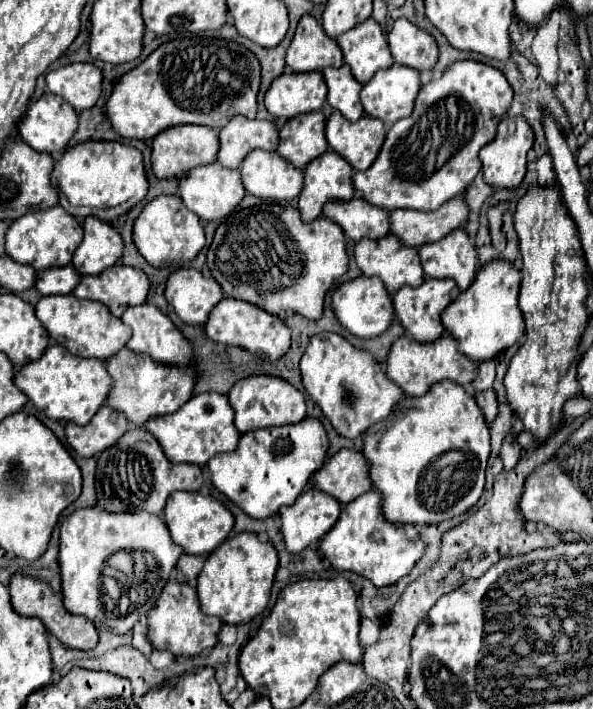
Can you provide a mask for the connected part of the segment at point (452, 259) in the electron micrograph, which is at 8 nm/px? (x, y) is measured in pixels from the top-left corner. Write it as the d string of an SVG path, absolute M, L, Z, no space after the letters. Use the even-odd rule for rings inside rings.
M455 229L441 241L419 247L421 265L429 277L451 277L465 291L477 271L477 251L465 229Z

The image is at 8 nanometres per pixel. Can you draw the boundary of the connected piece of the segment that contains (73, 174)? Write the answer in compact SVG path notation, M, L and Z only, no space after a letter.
M87 141L69 147L63 159L55 165L51 175L59 195L67 199L67 209L85 209L87 215L97 215L111 223L115 217L127 213L147 195L147 177L143 155L139 149L113 141Z

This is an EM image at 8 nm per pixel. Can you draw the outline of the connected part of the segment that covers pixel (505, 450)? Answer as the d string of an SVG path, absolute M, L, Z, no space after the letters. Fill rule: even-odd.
M509 433L507 437L505 437L505 441L503 441L503 447L501 447L501 459L503 459L503 469L505 471L509 471L509 469L513 469L515 465L517 465L517 461L519 461L519 457L521 457L521 445L517 443L517 439L515 439L515 435L513 433Z

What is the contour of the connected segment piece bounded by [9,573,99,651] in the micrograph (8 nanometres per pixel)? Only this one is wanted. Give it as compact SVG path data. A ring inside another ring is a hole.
M15 573L11 577L9 591L11 591L11 605L13 605L13 609L17 613L27 615L27 617L39 617L45 623L45 627L49 629L49 633L53 633L65 647L79 649L79 651L89 651L89 649L93 649L97 645L99 633L97 633L95 625L87 617L83 617L83 615L71 615L63 607L61 591L53 591L49 583L45 583L41 579L35 579L35 577L29 577L29 575Z

